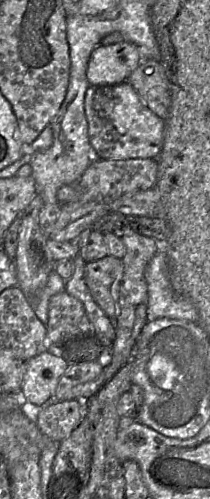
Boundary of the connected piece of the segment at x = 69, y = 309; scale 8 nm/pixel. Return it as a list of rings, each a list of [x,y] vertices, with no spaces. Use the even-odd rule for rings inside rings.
[[[66,291],[50,297],[45,327],[45,346],[52,354],[61,355],[62,346],[69,340],[95,335],[83,304]]]

